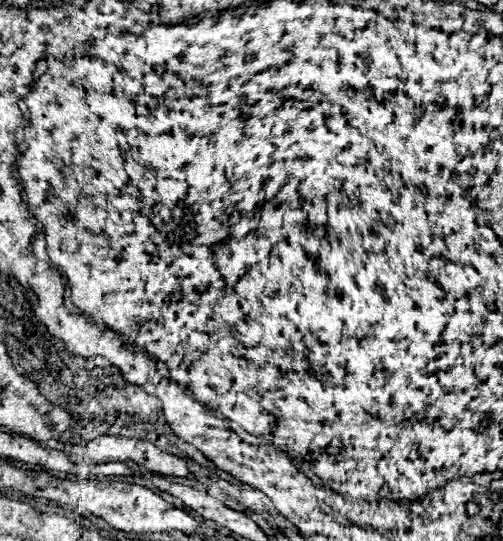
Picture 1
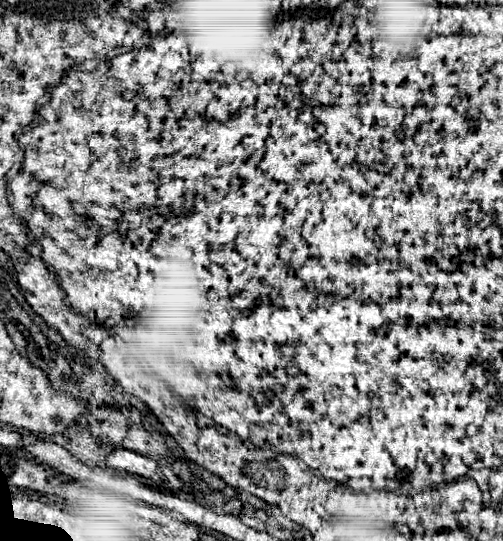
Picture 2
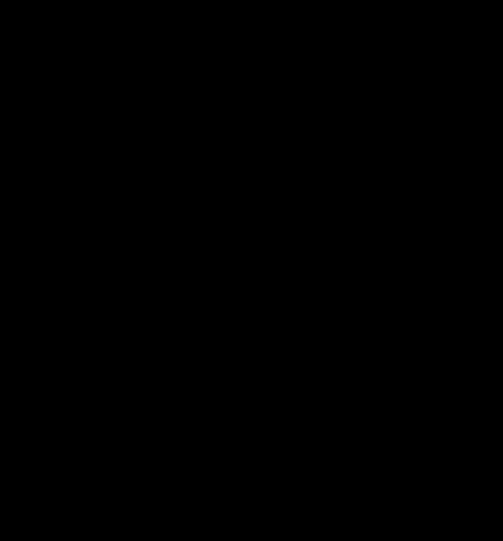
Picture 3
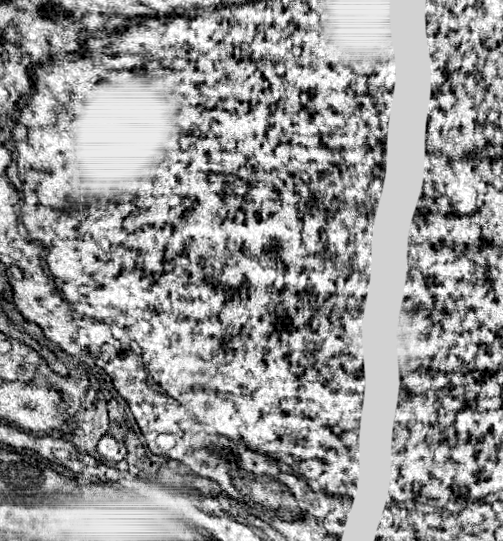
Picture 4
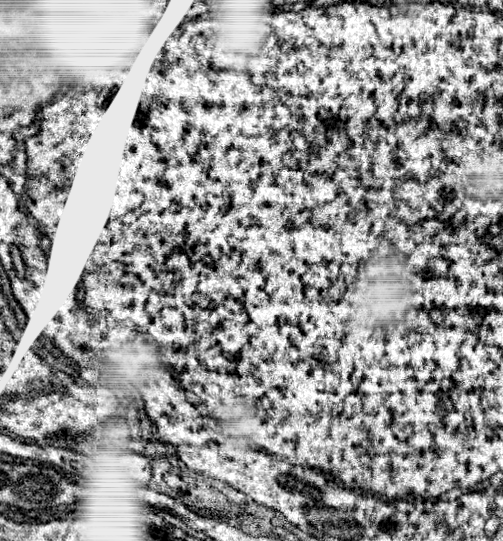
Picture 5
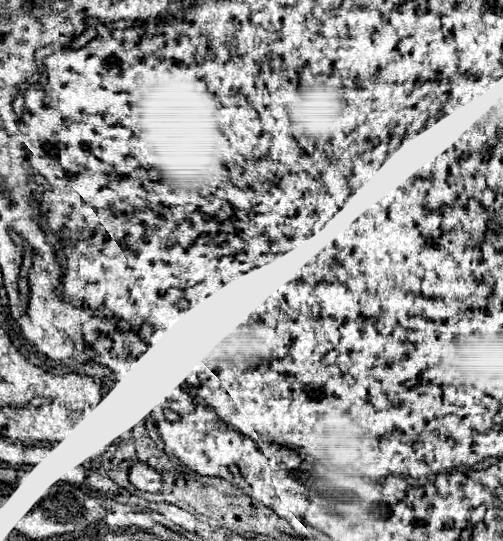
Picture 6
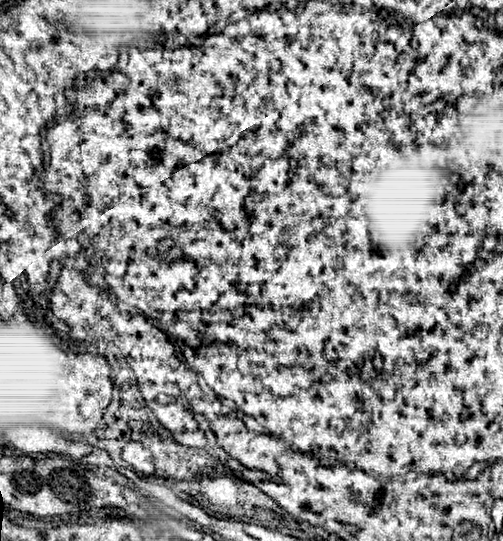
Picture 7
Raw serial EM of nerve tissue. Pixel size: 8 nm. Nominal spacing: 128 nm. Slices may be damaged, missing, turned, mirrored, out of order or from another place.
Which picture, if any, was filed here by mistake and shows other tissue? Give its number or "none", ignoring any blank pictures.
none

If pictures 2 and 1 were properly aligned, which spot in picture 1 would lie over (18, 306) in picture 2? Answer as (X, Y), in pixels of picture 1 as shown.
(23, 309)

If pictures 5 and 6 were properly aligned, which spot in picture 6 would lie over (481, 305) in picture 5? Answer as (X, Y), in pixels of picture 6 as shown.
(479, 311)

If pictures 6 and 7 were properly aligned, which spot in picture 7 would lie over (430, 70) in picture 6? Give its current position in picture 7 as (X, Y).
(442, 83)

